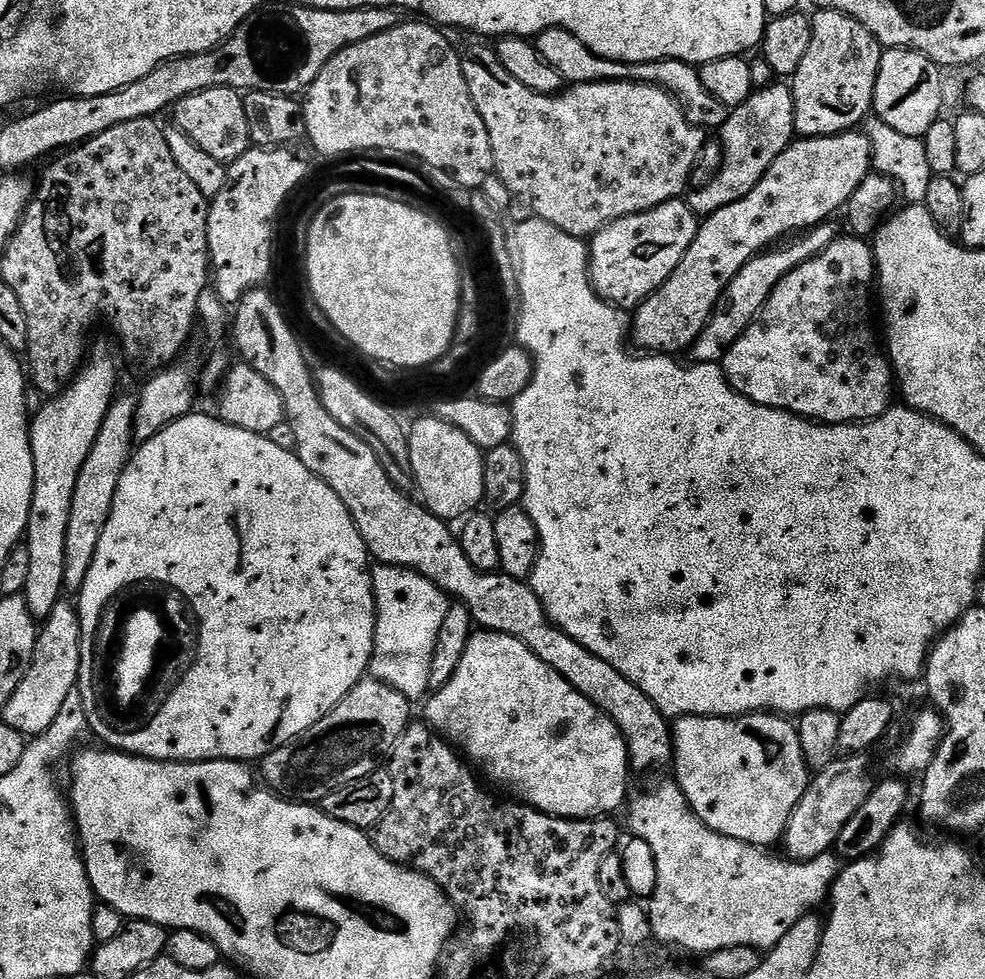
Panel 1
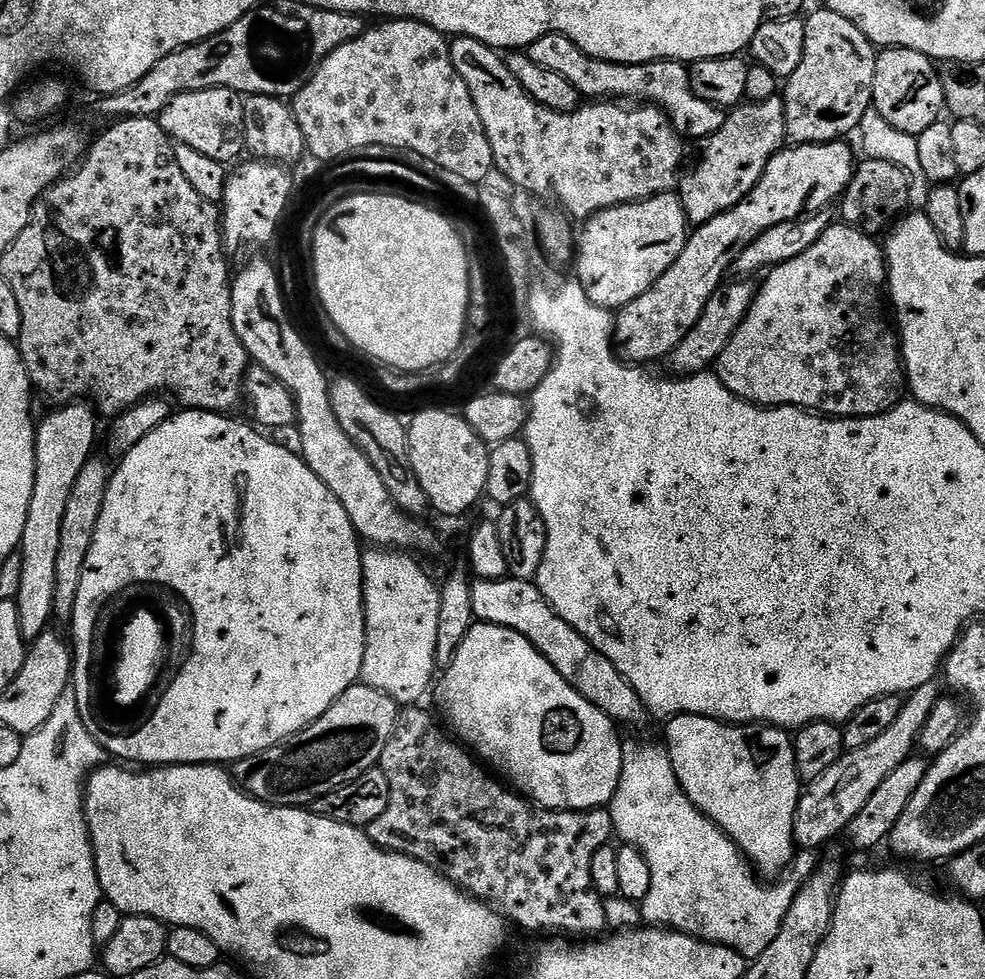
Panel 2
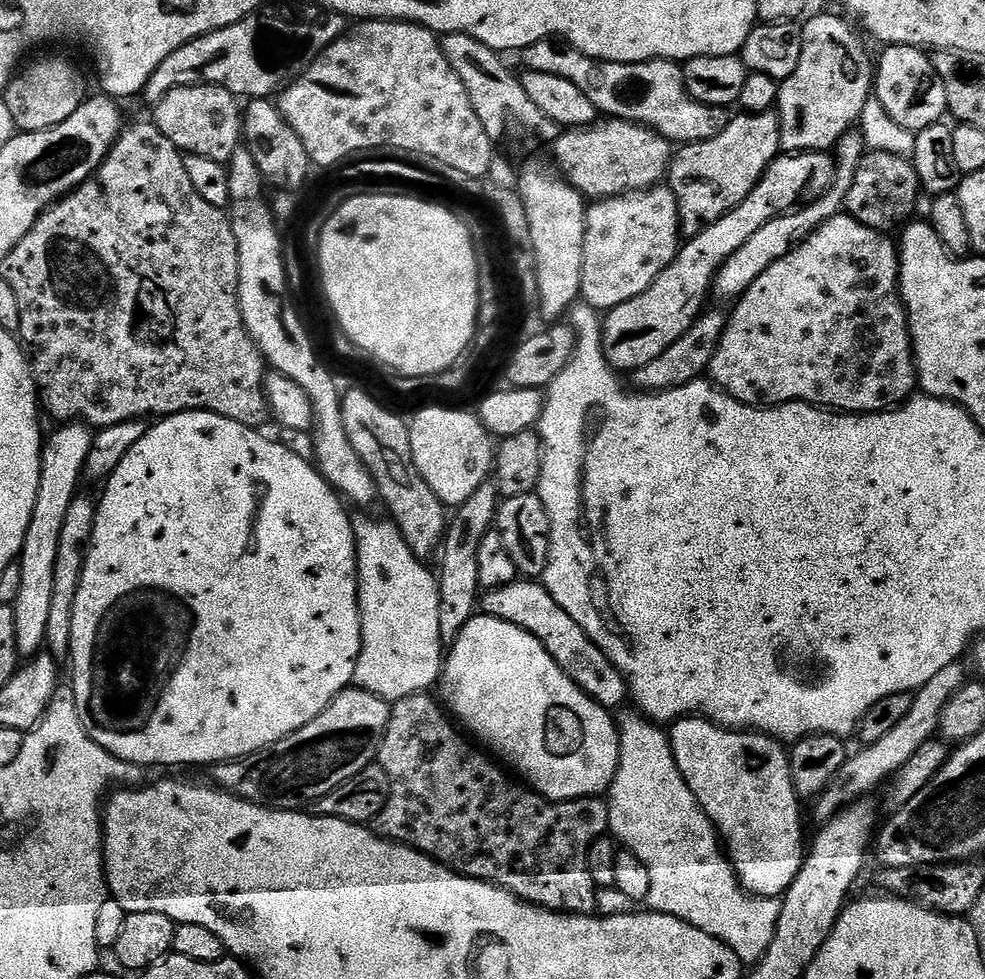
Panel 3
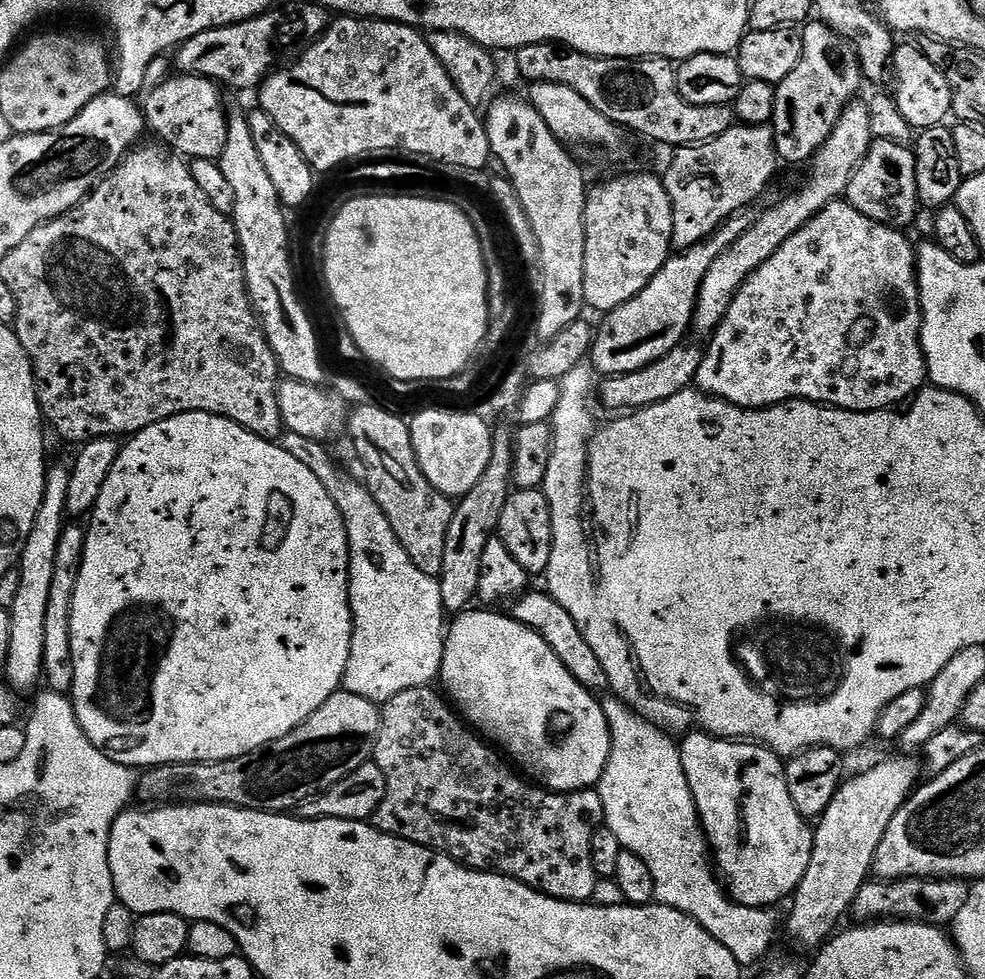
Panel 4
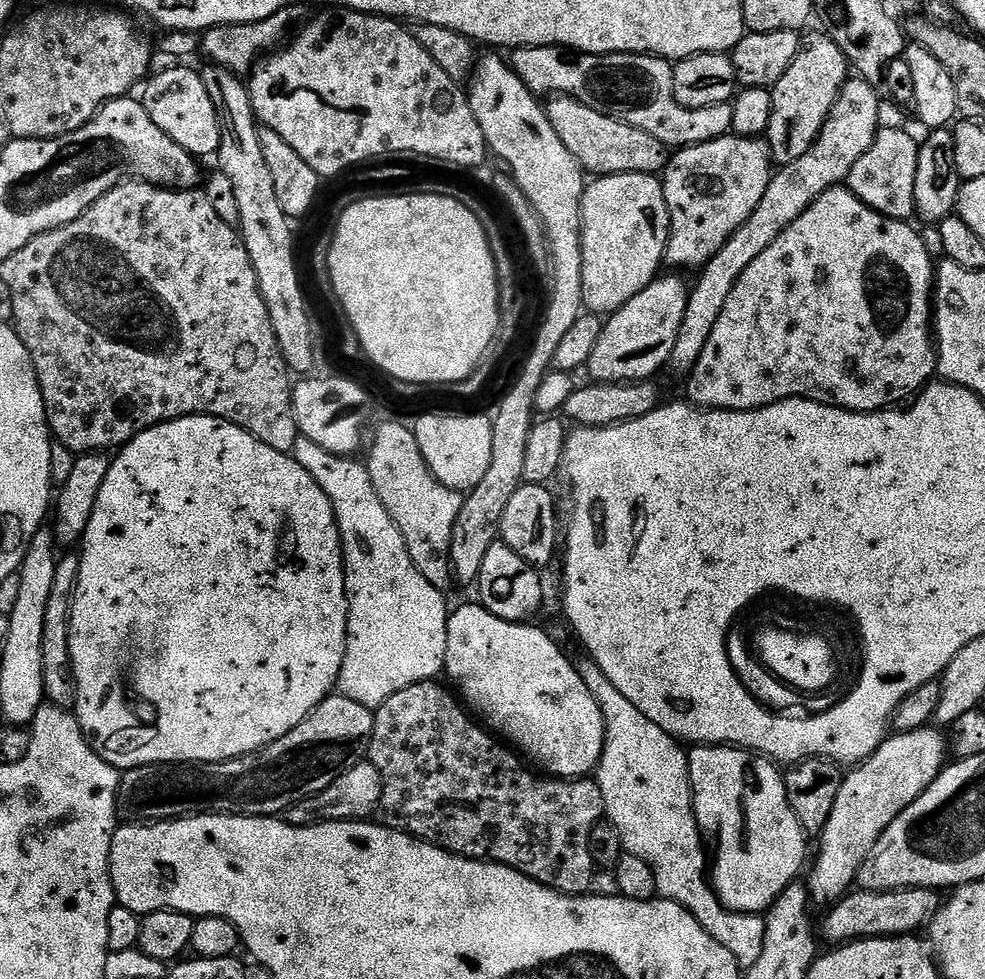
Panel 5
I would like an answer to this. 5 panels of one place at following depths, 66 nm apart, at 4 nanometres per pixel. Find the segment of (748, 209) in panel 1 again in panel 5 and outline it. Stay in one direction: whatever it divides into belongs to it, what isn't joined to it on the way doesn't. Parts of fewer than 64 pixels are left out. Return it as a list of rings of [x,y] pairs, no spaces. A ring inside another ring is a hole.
[[[665,274],[657,275],[650,286],[646,286],[646,290],[642,290],[638,294],[634,294],[634,298],[630,298],[630,302],[626,302],[626,306],[622,306],[617,312],[611,313],[603,321],[604,329],[598,338],[598,346],[594,346],[594,354],[590,354],[586,365],[586,372],[589,372],[591,379],[596,382],[635,382],[637,380],[651,380],[657,374],[656,371],[660,367],[667,365],[672,359],[672,351],[674,350],[674,342],[678,342],[678,330],[682,326],[682,314],[686,314],[686,302],[688,301],[688,293],[690,291],[689,281],[684,281],[680,274],[672,274],[676,276],[664,276]]]

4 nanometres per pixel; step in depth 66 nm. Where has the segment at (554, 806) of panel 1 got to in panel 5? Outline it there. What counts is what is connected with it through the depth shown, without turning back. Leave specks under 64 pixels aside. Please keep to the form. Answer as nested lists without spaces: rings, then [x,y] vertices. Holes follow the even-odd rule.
[[[479,602],[464,604],[457,612],[455,609],[448,618],[446,658],[444,659],[446,676],[449,676],[449,678],[460,687],[461,693],[459,692],[459,695],[466,701],[467,707],[471,709],[477,717],[485,716],[485,718],[488,719],[489,725],[487,724],[487,727],[491,729],[497,737],[503,738],[509,745],[515,746],[525,757],[528,755],[534,763],[541,764],[541,766],[545,768],[541,769],[543,769],[549,777],[559,778],[561,780],[579,780],[581,778],[591,777],[600,764],[602,750],[604,749],[604,719],[602,718],[602,710],[598,706],[598,702],[594,702],[594,694],[590,694],[586,682],[582,682],[579,667],[577,667],[575,663],[571,664],[571,662],[568,661],[567,654],[564,653],[542,629],[531,628],[532,626],[533,625],[528,622],[511,624],[509,620],[503,620],[487,612],[484,605]]]

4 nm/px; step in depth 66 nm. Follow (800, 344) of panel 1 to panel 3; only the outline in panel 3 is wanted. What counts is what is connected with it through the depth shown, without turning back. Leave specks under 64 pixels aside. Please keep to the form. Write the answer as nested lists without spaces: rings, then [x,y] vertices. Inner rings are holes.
[[[841,214],[822,222],[814,234],[797,244],[786,258],[778,258],[770,270],[762,270],[758,278],[735,301],[733,312],[728,316],[728,325],[722,342],[712,359],[711,379],[721,392],[727,392],[738,402],[753,406],[775,406],[803,402],[845,414],[887,412],[907,401],[917,391],[916,357],[912,355],[912,335],[908,332],[908,312],[900,298],[900,254],[898,244],[891,235],[875,232],[870,226],[862,226],[853,216]]]

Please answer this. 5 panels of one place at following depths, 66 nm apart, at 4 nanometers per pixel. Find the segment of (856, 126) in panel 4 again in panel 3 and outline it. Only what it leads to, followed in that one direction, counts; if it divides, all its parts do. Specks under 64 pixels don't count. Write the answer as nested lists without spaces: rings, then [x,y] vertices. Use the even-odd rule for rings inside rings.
[[[856,130],[847,132],[834,149],[836,175],[832,183],[819,193],[820,197],[817,200],[810,201],[811,199],[809,199],[803,206],[766,222],[766,226],[762,226],[762,230],[750,234],[750,238],[746,238],[746,242],[742,242],[742,246],[738,246],[738,250],[734,250],[734,254],[730,254],[730,258],[726,258],[726,262],[722,262],[712,283],[711,295],[717,296],[720,300],[729,300],[729,302],[739,300],[745,290],[752,285],[754,278],[758,278],[758,274],[762,274],[762,270],[770,270],[770,266],[774,262],[778,262],[778,258],[786,258],[786,254],[790,254],[792,249],[802,243],[807,236],[814,234],[818,230],[818,226],[822,226],[822,222],[841,215],[846,202],[846,194],[850,194],[850,190],[854,186],[856,171],[865,155],[866,147],[860,132]]]

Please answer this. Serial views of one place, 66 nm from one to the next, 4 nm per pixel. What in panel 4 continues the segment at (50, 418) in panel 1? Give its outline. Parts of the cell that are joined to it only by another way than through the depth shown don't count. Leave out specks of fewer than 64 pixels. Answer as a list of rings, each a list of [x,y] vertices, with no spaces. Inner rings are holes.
[[[67,467],[64,468],[52,468],[47,469],[44,477],[44,497],[42,498],[42,506],[38,510],[38,518],[34,518],[34,530],[30,530],[30,538],[26,538],[26,546],[22,550],[20,555],[19,569],[20,569],[20,581],[18,582],[18,598],[14,598],[14,602],[11,606],[12,613],[12,629],[10,630],[10,646],[8,647],[8,671],[6,673],[7,683],[11,685],[17,693],[23,694],[23,692],[31,693],[33,689],[37,687],[36,683],[41,683],[42,673],[44,670],[44,651],[42,650],[42,642],[46,642],[46,602],[50,602],[50,581],[54,578],[54,557],[58,555],[58,542],[60,536],[64,532],[66,527],[66,490],[70,487],[70,471]]]

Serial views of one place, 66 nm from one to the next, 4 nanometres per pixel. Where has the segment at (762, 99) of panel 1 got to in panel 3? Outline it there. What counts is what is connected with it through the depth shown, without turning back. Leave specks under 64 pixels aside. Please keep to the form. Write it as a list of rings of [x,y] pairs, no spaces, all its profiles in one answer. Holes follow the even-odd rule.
[[[775,111],[733,115],[727,126],[710,142],[685,144],[673,155],[666,177],[680,211],[680,230],[685,237],[696,236],[718,222],[749,196],[762,174],[781,155],[780,117]]]

